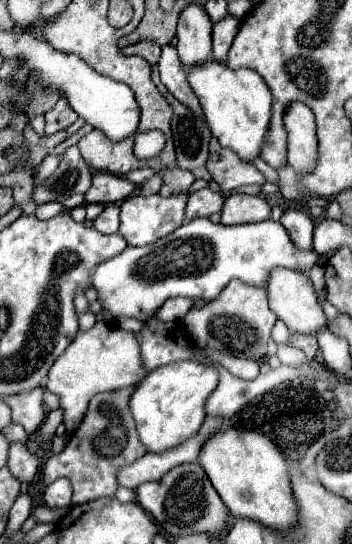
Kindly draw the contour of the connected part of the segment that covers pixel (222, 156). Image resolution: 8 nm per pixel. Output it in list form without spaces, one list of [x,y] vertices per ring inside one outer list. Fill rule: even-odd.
[[[215,137],[211,139],[209,145],[209,159],[207,159],[207,169],[213,177],[213,181],[219,183],[223,191],[231,191],[243,185],[263,185],[267,179],[263,177],[261,171],[257,171],[255,165],[243,163],[235,153],[227,153]]]

